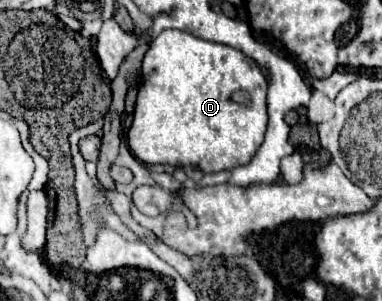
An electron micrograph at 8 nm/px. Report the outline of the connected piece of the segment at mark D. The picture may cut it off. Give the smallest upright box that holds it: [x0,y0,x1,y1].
[128,30,266,172]

